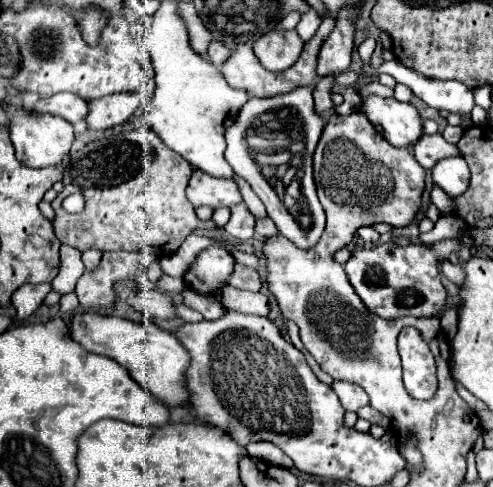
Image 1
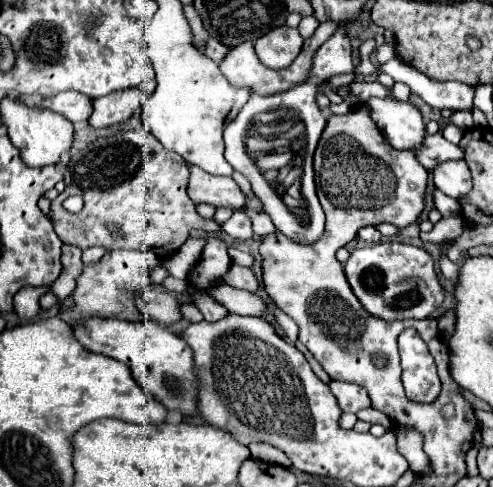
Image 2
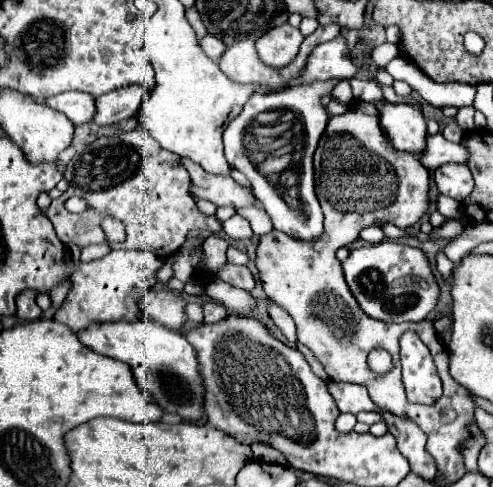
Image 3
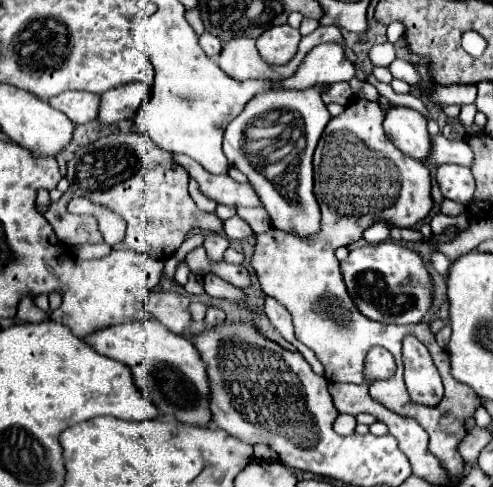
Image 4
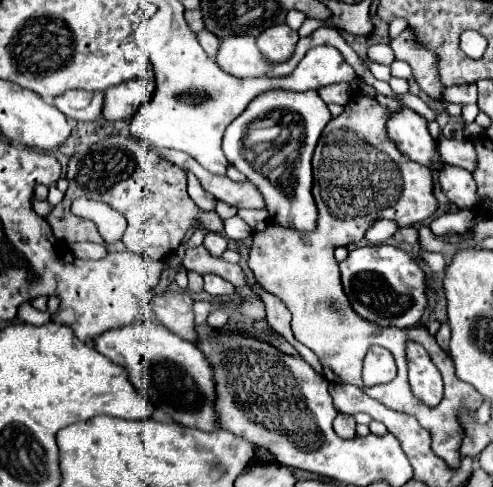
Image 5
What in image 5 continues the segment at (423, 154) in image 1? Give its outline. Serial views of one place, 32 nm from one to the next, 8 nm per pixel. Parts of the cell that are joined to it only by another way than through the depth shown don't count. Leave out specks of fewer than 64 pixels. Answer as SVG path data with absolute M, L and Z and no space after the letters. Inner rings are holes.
M438 138L436 140L436 152L440 152L440 162L454 164L466 170L474 170L476 166L476 152L472 148L470 140L448 140Z

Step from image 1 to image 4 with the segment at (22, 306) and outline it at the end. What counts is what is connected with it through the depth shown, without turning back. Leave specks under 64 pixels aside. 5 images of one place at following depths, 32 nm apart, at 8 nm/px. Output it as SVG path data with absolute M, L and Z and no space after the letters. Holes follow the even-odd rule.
M24 296L24 300L20 300L18 304L18 314L16 314L22 322L42 322L46 320L46 312L42 312L36 304L34 304L34 296Z

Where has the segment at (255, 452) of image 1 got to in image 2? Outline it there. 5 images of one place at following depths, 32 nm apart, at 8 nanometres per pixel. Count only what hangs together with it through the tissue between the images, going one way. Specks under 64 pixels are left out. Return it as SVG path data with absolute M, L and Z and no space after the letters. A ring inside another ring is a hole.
M258 442L258 444L250 444L248 448L250 448L250 456L256 458L256 460L264 460L264 462L270 462L270 464L280 464L284 468L292 468L292 462L288 460L288 456L272 444Z

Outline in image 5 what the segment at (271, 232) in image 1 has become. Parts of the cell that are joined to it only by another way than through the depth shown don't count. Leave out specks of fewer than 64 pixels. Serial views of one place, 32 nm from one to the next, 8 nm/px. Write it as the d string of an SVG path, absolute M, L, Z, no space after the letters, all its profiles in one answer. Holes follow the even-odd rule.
M240 208L240 210L238 210L238 216L240 216L254 232L266 230L268 220L270 220L270 216L268 216L266 210L244 210L244 208Z

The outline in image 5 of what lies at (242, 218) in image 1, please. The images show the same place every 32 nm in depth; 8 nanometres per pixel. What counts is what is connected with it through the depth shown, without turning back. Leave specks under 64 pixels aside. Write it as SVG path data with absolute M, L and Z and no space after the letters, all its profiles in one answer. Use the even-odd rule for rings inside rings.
M238 215L224 220L224 232L230 240L242 242L244 238L248 238L252 234L252 230L248 228L248 224L242 220Z

